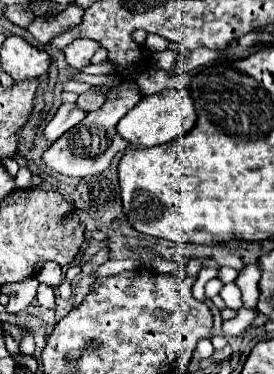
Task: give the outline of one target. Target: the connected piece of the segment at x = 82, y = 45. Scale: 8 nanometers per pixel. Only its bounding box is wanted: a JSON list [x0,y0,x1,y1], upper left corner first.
[63,39,101,69]

